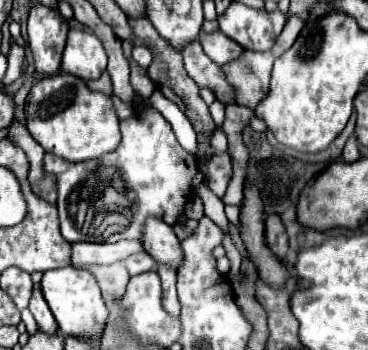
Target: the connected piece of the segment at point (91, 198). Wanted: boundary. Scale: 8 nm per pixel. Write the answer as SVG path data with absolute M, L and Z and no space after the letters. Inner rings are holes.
M137 109L133 117L121 121L121 135L123 139L119 147L99 159L69 163L51 153L45 153L43 157L45 173L55 175L57 179L57 209L61 219L61 233L69 243L109 243L119 239L139 239L143 221L149 215L161 217L171 225L175 215L183 211L187 203L187 177L189 199L193 195L191 179L199 171L197 159L179 145L171 123L159 111ZM111 183L117 183L117 201L111 199L115 195L107 195L109 201L103 203L105 187Z

